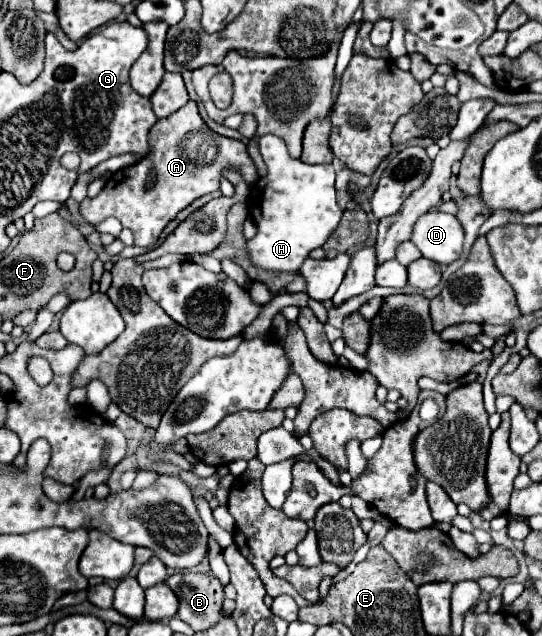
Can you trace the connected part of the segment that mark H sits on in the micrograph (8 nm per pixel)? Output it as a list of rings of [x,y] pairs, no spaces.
[[[273,134],[259,138],[259,150],[267,164],[267,176],[253,184],[247,200],[249,214],[257,226],[255,238],[247,240],[249,260],[267,272],[297,272],[309,252],[321,248],[341,220],[341,208],[335,198],[335,168],[333,164],[311,166],[291,158],[283,140]]]

